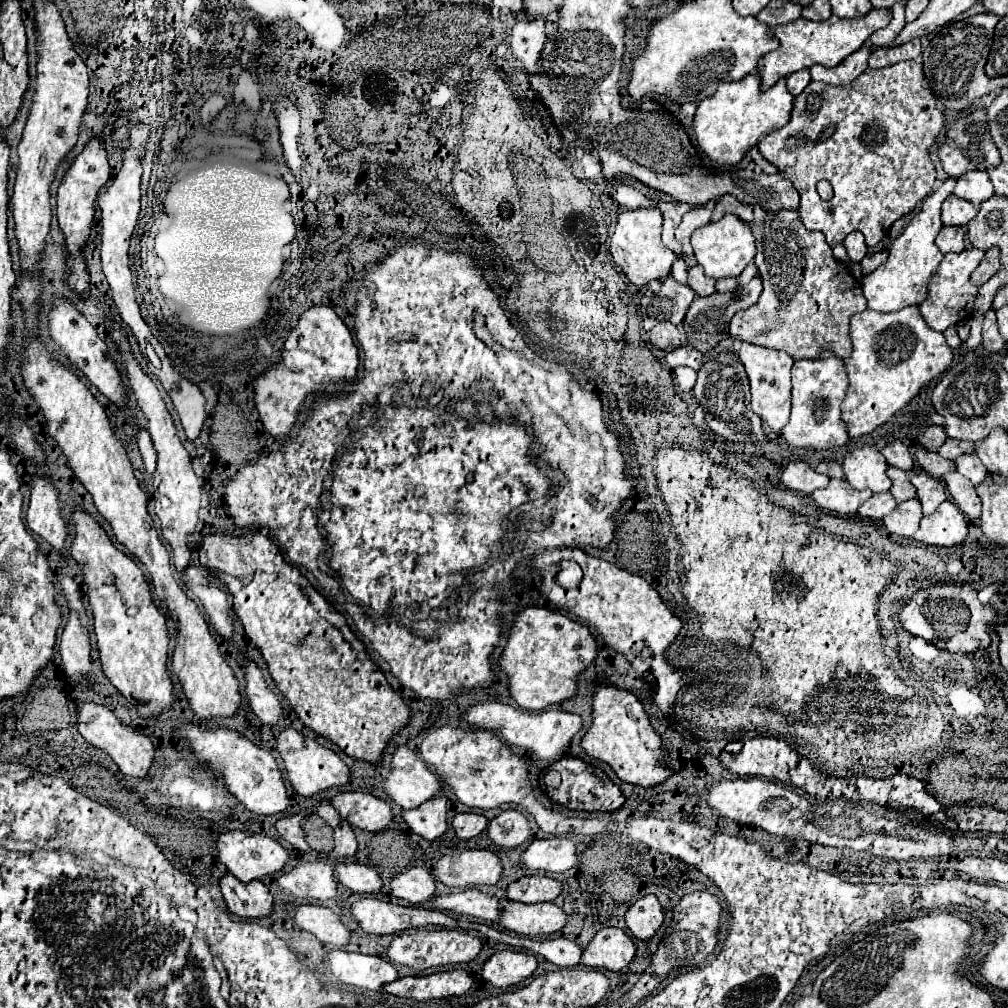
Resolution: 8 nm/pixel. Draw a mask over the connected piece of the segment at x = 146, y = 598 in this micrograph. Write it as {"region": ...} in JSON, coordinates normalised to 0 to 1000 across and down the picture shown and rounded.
{"region":[[[78,500],[74,502],[70,516],[74,520],[70,552],[76,556],[86,581],[102,667],[122,690],[134,692],[140,698],[140,710],[156,710],[174,696],[170,673],[166,669],[168,633],[164,611],[150,595],[150,583],[138,562],[112,542],[102,522]]]}

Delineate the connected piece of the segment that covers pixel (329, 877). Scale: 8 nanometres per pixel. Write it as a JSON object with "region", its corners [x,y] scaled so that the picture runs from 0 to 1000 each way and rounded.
{"region":[[[297,855],[291,863],[275,871],[275,877],[297,891],[311,891],[320,895],[332,889],[330,861],[322,855]]]}

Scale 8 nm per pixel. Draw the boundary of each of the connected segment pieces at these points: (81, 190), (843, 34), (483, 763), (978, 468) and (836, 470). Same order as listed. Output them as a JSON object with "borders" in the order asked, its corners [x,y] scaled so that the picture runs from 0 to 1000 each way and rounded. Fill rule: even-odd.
{"borders":[[[[90,137],[84,143],[82,151],[76,153],[72,157],[72,161],[68,163],[68,167],[64,169],[64,173],[61,177],[61,185],[57,188],[57,216],[59,216],[59,224],[61,224],[63,232],[64,232],[66,250],[70,254],[70,258],[68,258],[68,264],[70,264],[68,282],[78,294],[88,292],[88,274],[86,274],[86,268],[84,268],[80,246],[84,244],[84,240],[88,236],[96,190],[108,179],[108,171],[110,171],[110,167],[108,167],[108,161],[106,161],[106,151],[104,151],[102,139],[100,137]]],[[[866,8],[866,12],[860,12],[860,16],[850,16],[844,20],[832,20],[830,16],[824,16],[822,20],[814,20],[814,22],[805,22],[801,18],[793,18],[787,20],[783,24],[777,26],[769,26],[765,32],[773,38],[775,46],[763,54],[759,54],[753,60],[753,73],[757,77],[757,87],[767,85],[773,77],[779,77],[791,69],[803,67],[807,63],[816,63],[816,65],[830,65],[832,62],[836,62],[842,54],[850,52],[860,40],[862,36],[880,26],[884,22],[884,10],[880,8]]],[[[434,722],[416,740],[420,756],[443,778],[447,780],[451,792],[465,802],[493,802],[497,798],[519,800],[533,815],[535,823],[545,827],[545,804],[535,796],[529,796],[529,782],[525,776],[523,758],[517,750],[509,748],[491,728],[477,724],[459,722]]],[[[967,450],[951,452],[951,456],[947,456],[947,460],[949,460],[949,468],[953,468],[957,474],[961,474],[965,478],[965,482],[973,480],[973,476],[977,476],[981,472],[979,464],[975,464],[975,458]]],[[[818,456],[818,458],[814,458],[813,462],[811,462],[811,466],[813,468],[818,468],[818,470],[822,470],[824,474],[836,474],[838,470],[836,470],[836,466],[834,466],[834,460],[832,458],[828,458],[828,456]]]]}

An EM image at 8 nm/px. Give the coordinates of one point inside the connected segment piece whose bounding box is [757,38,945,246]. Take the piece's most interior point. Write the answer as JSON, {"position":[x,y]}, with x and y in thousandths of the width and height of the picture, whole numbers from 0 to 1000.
{"position":[864,138]}

